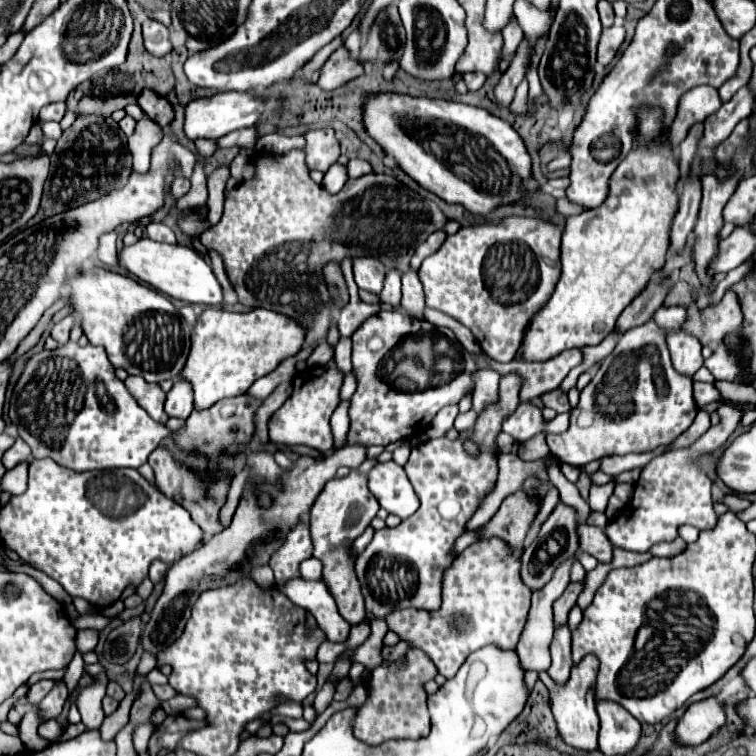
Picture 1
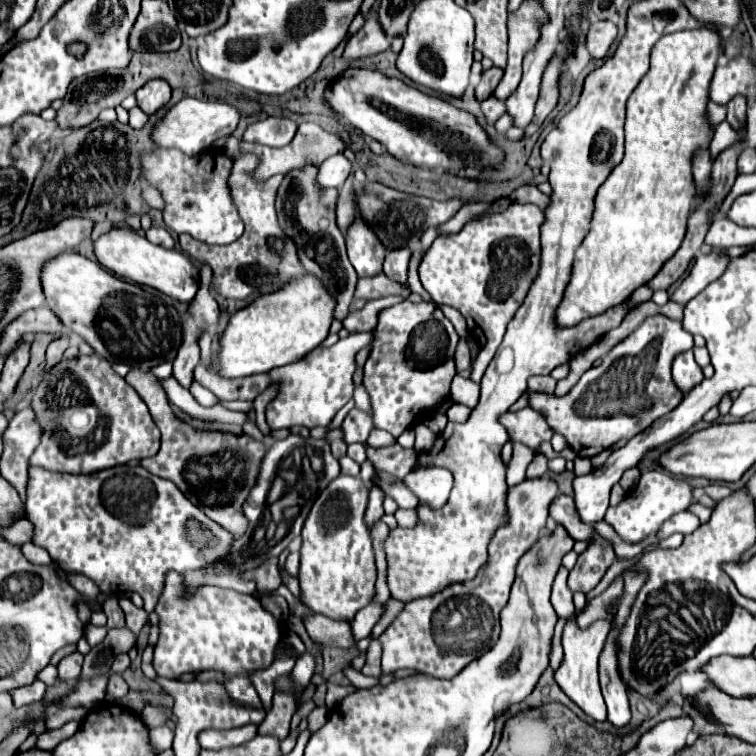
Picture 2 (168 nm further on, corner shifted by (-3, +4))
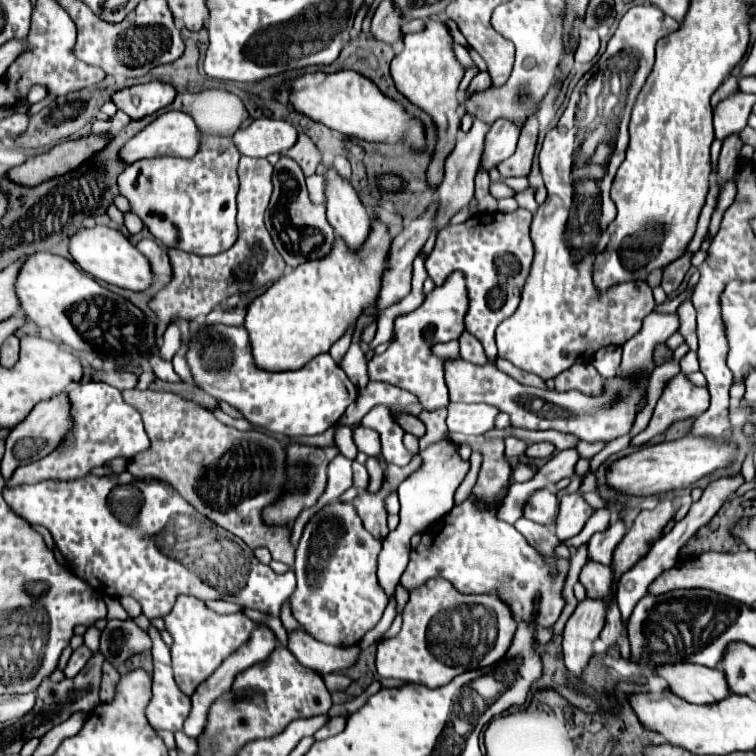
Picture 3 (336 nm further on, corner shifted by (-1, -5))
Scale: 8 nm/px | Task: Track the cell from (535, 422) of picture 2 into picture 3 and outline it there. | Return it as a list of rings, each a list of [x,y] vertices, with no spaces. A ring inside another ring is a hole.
[[[449,403],[446,426],[450,434],[480,436],[494,428],[498,408],[488,404]]]

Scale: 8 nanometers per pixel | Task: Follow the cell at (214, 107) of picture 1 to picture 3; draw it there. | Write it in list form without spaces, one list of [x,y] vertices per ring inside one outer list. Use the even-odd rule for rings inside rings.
[[[166,112],[162,116],[158,116],[152,124],[148,124],[144,130],[140,130],[136,136],[132,136],[122,148],[120,148],[120,160],[124,164],[134,164],[136,160],[142,158],[156,158],[156,156],[182,156],[182,158],[190,158],[198,152],[200,146],[200,130],[196,128],[194,120],[184,114],[184,112]]]

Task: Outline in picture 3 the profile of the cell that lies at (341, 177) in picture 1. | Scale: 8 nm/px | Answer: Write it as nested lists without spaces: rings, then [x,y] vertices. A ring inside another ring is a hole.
[[[314,174],[314,176],[306,178],[306,188],[308,188],[310,200],[314,204],[322,204],[324,202],[324,176],[322,174]]]

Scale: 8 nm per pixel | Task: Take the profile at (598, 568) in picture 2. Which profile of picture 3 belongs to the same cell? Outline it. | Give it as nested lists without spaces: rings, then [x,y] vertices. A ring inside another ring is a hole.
[[[622,520],[610,524],[606,532],[596,532],[588,542],[588,556],[600,564],[610,566],[612,552],[618,546],[618,542],[624,538],[624,534],[626,534],[626,524],[622,524]]]

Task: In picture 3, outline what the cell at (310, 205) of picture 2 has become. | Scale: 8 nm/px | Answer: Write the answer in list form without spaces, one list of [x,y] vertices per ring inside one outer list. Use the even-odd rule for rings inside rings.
[[[280,156],[280,160],[274,164],[272,184],[274,184],[274,192],[270,198],[270,206],[266,210],[266,228],[284,262],[296,268],[306,260],[316,260],[326,256],[334,244],[334,230],[326,220],[326,206],[324,204],[316,206],[310,202],[300,166],[292,158]]]

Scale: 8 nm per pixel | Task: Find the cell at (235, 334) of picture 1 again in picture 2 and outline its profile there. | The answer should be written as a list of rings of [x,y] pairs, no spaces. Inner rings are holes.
[[[308,273],[276,293],[258,297],[248,307],[230,315],[226,329],[218,335],[220,349],[212,355],[210,371],[222,379],[236,379],[268,373],[302,359],[326,339],[334,305],[336,301],[324,291],[322,283]]]

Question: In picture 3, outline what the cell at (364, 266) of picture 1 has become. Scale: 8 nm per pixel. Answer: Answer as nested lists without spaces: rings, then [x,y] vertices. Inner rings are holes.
[[[328,168],[324,176],[328,222],[332,224],[336,236],[344,238],[346,244],[356,250],[368,238],[372,218],[368,216],[366,208],[358,200],[358,194],[346,178],[342,178],[334,168]]]

